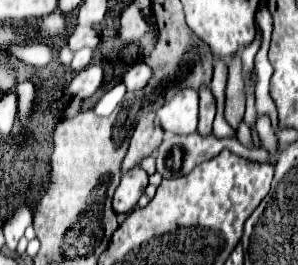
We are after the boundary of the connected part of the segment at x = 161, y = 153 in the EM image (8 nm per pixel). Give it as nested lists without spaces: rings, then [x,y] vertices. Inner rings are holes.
[[[198,132],[188,136],[166,136],[158,148],[156,172],[160,172],[162,178],[184,176],[194,166],[218,156],[224,148],[244,158],[250,154],[250,150],[244,148],[236,138],[220,140],[214,136],[200,136]]]

